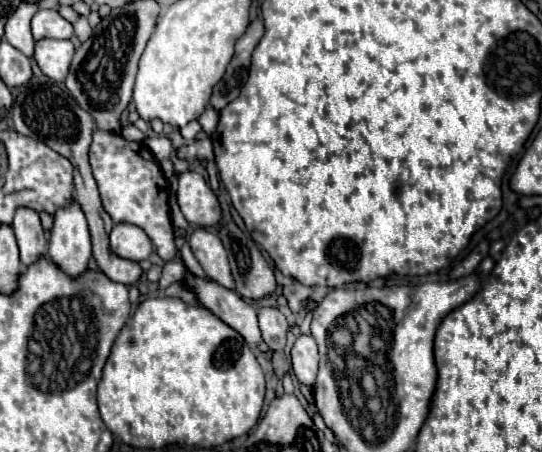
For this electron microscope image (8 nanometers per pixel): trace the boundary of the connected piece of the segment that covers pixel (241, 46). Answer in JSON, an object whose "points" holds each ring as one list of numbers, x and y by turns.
{"points":[[255,19,255,21,249,23,247,33,235,43,235,55,233,55,223,79,215,85,213,97,211,97,211,103,209,103,217,111,221,111,227,103,237,99,237,95,241,93,241,87,245,85,245,79,249,75,253,49,259,43,261,35,263,35,263,21]]}

